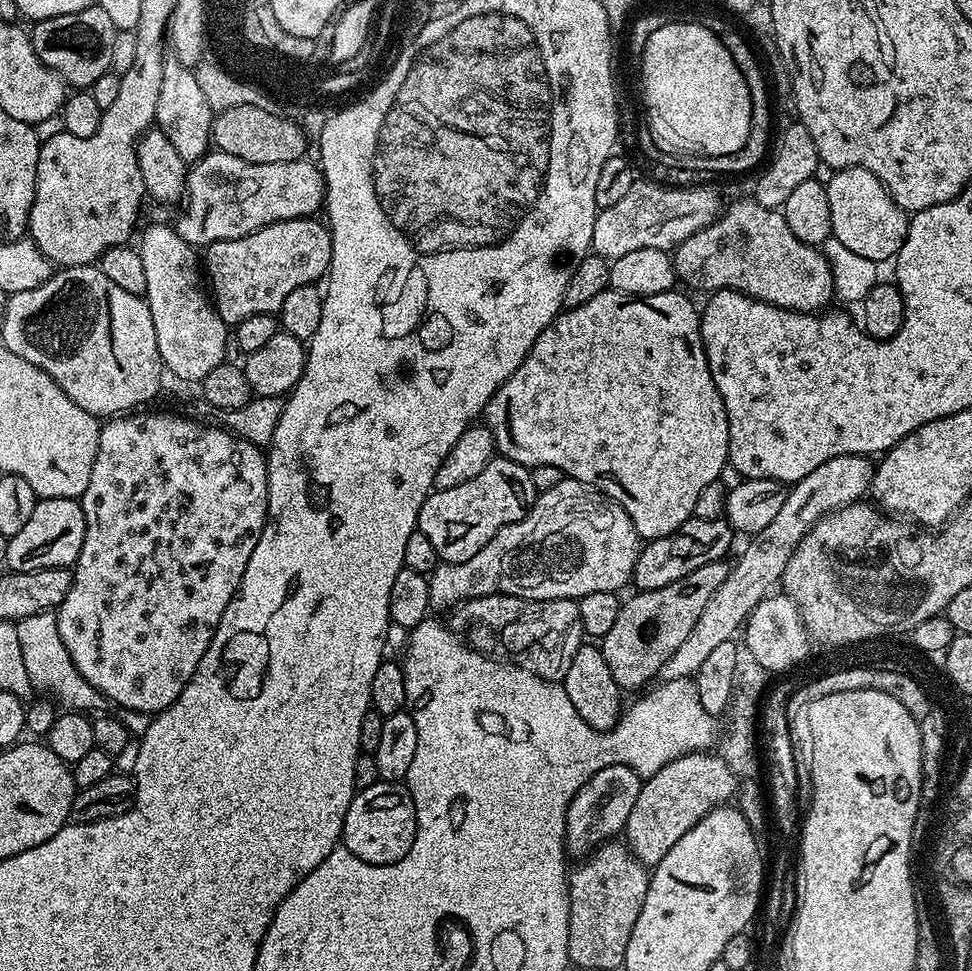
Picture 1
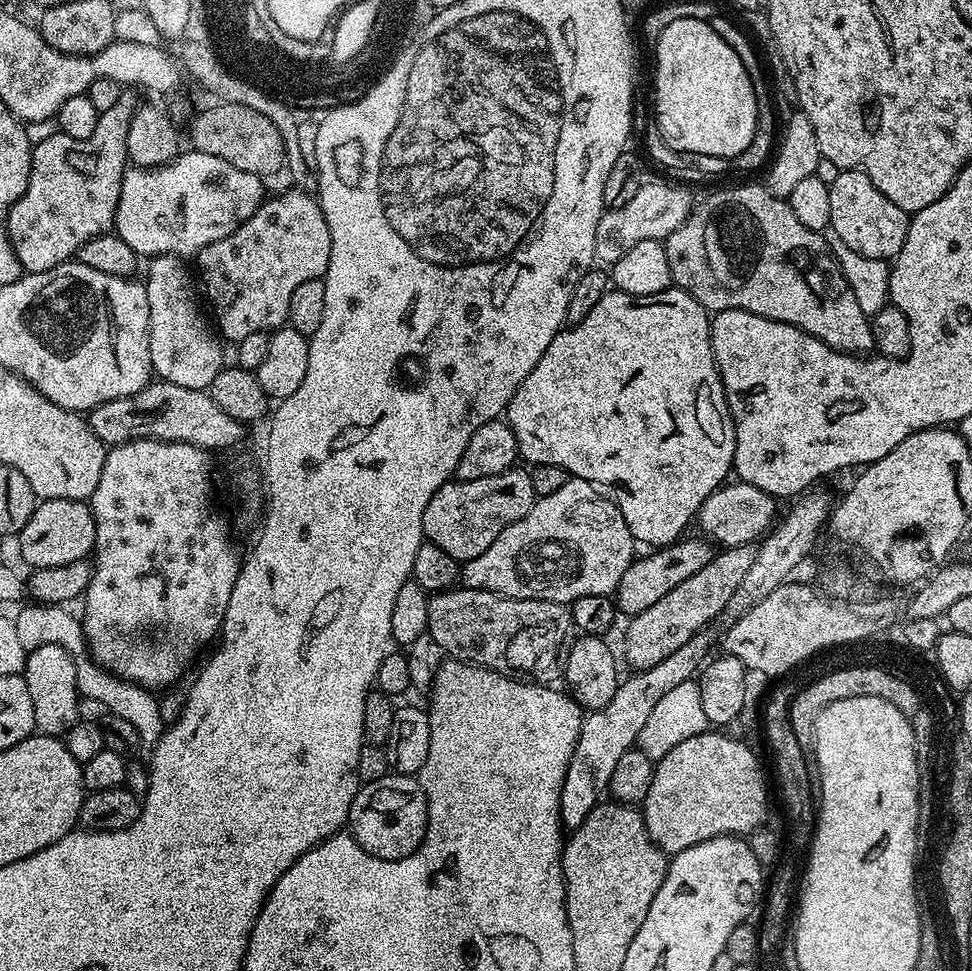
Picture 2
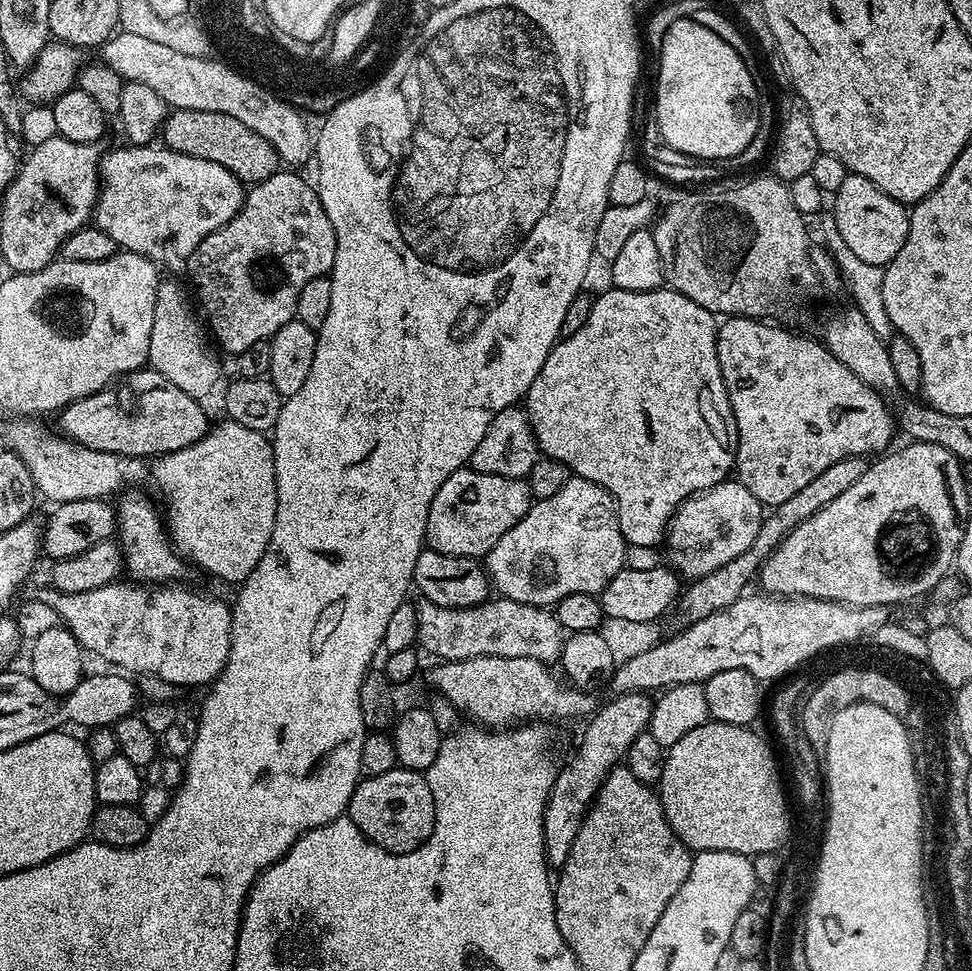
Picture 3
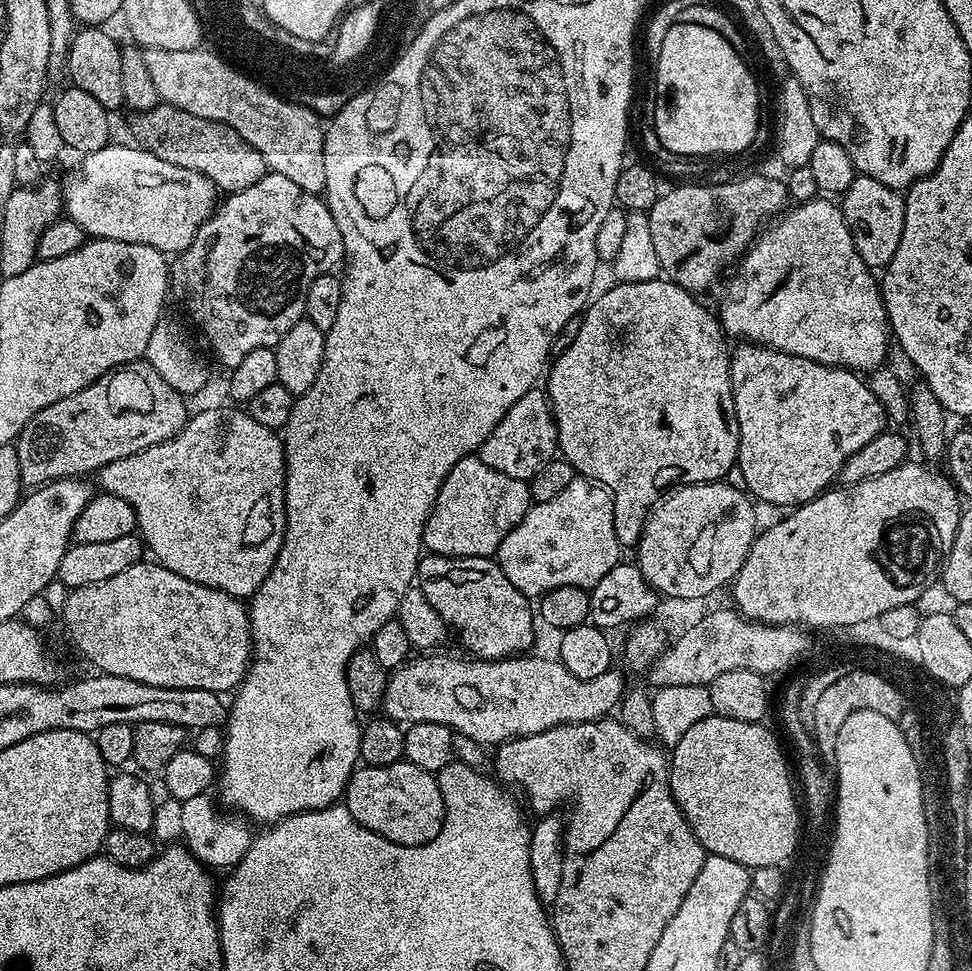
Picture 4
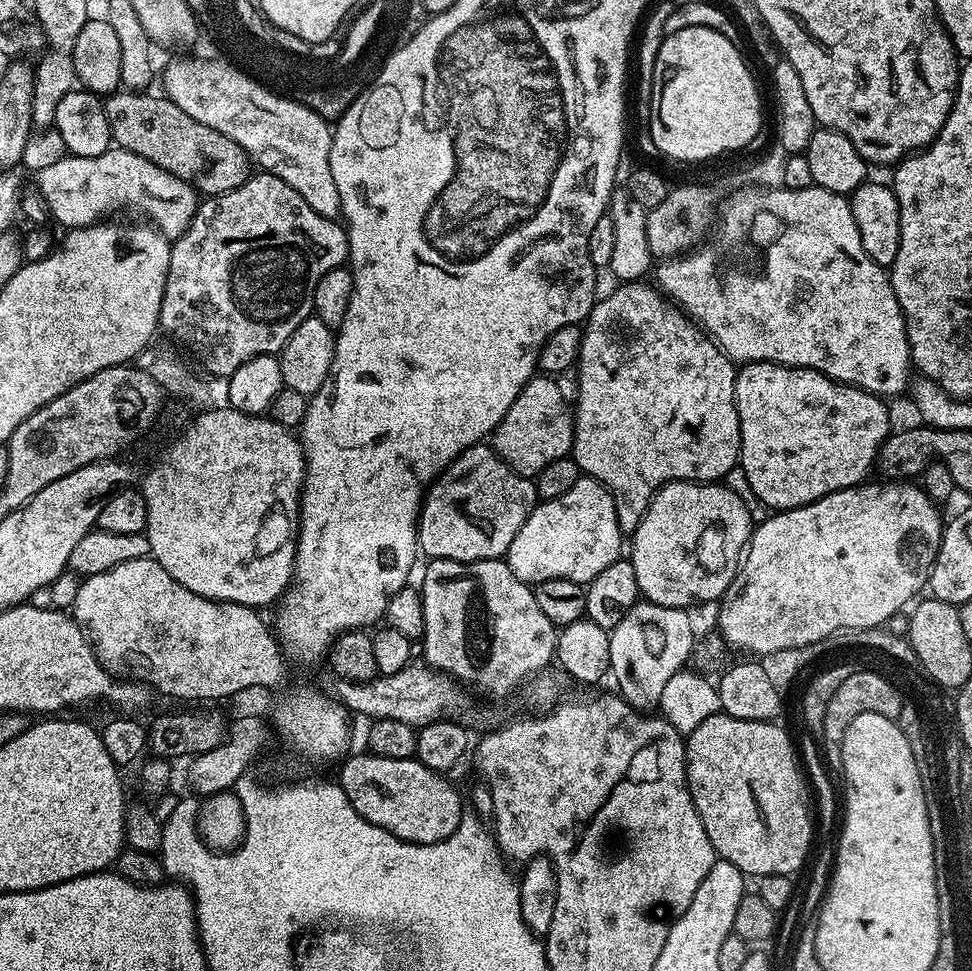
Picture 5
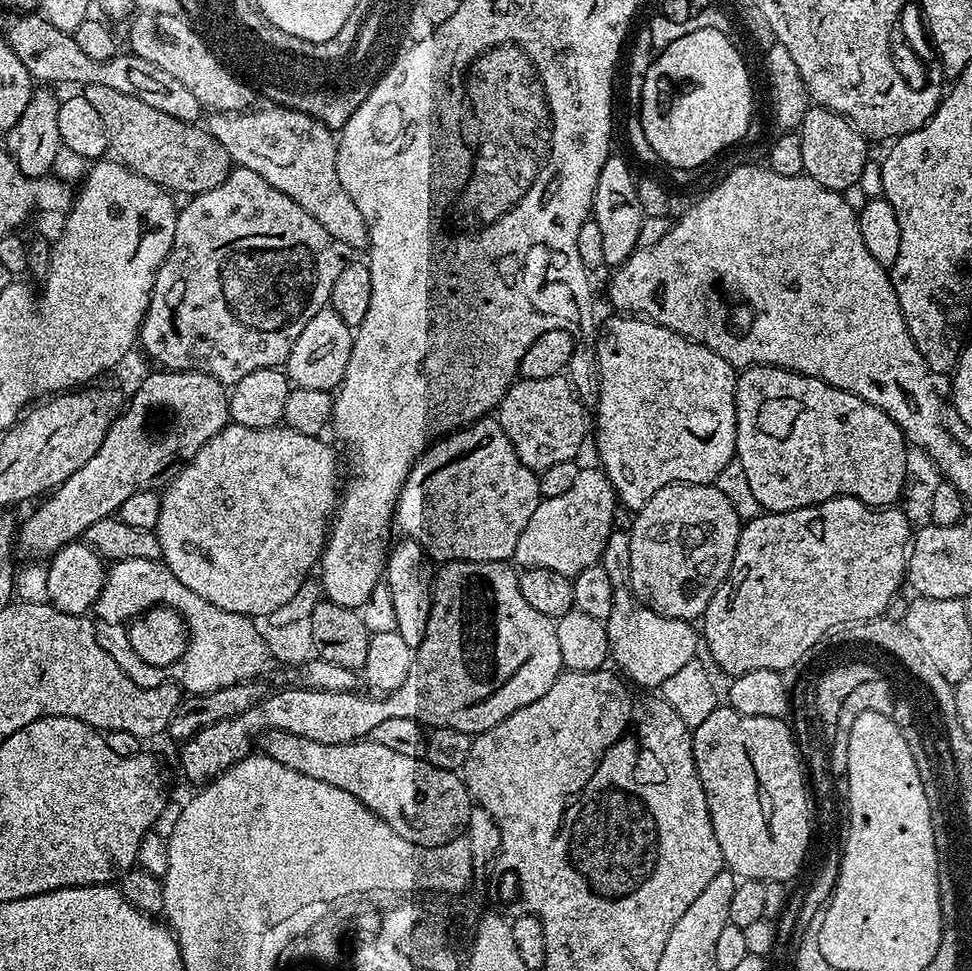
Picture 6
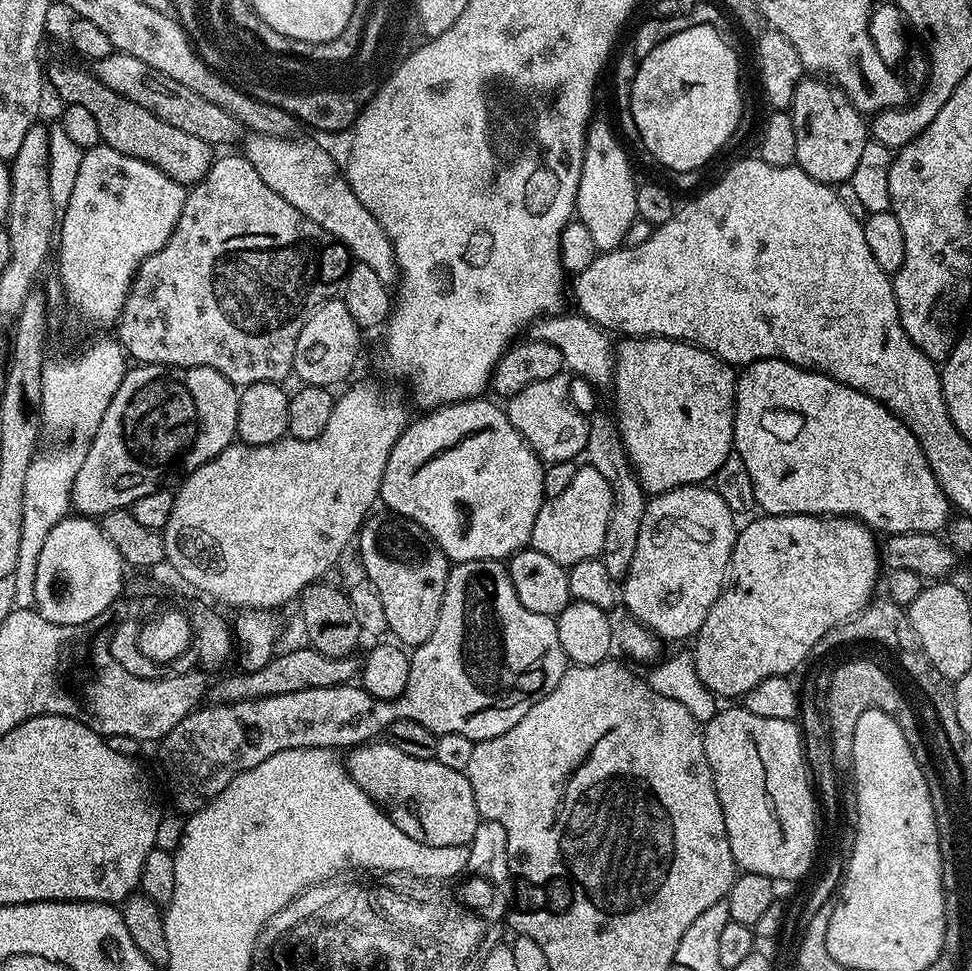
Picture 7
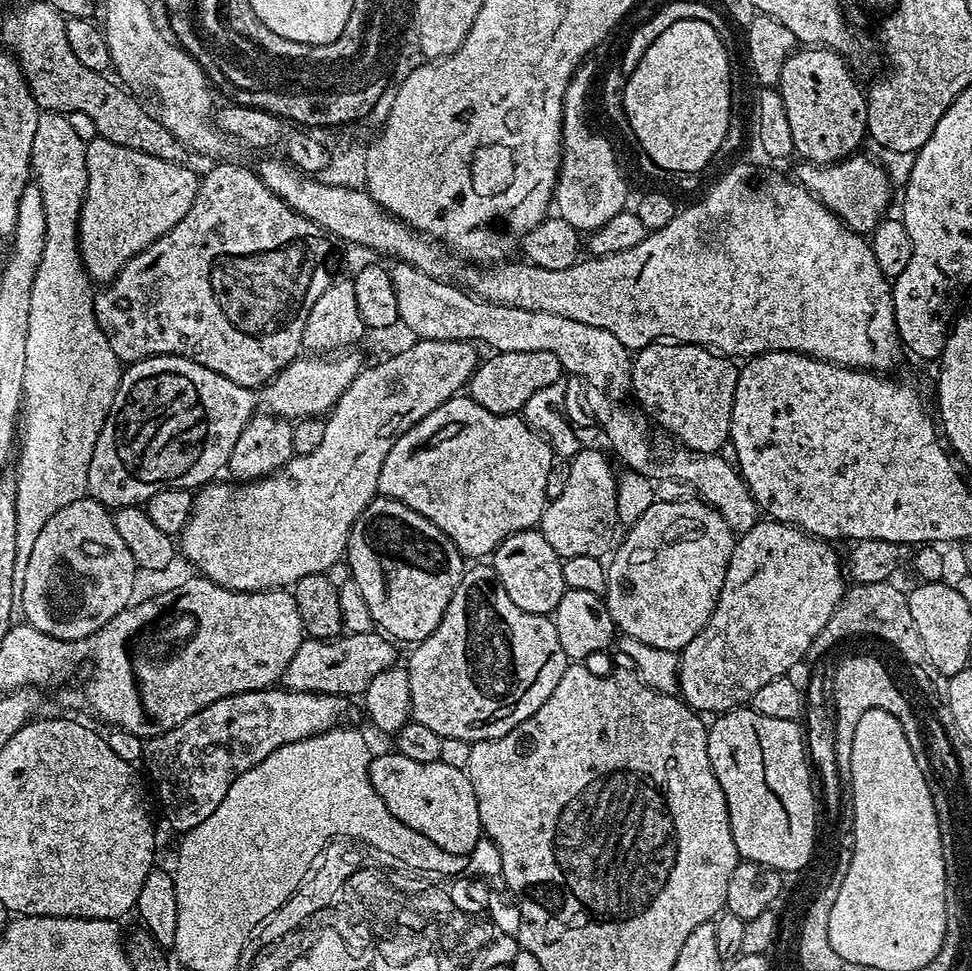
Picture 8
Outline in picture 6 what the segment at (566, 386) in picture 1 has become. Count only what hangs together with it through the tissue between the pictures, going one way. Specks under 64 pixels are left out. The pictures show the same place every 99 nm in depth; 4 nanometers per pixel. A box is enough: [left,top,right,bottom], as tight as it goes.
[594,314,737,514]

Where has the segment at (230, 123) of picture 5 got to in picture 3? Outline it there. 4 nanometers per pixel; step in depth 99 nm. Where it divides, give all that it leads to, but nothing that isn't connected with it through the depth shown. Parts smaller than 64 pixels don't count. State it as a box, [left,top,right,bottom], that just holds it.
[103,30,314,166]

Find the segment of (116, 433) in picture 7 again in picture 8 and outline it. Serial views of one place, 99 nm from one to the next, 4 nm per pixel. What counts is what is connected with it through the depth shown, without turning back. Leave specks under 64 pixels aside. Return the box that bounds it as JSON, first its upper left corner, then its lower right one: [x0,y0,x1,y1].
[87,356,258,510]

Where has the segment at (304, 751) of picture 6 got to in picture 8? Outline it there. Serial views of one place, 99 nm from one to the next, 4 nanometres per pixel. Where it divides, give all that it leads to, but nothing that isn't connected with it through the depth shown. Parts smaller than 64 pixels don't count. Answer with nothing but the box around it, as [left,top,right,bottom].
[368,750,482,857]

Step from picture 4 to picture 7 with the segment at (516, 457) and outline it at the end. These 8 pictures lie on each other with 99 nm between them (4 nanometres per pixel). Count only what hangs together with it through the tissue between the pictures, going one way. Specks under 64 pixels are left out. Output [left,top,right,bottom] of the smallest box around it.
[506,375,588,465]

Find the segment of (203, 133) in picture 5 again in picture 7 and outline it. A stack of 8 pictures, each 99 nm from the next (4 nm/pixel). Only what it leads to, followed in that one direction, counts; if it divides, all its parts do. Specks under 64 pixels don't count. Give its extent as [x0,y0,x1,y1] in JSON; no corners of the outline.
[46,64,214,186]

